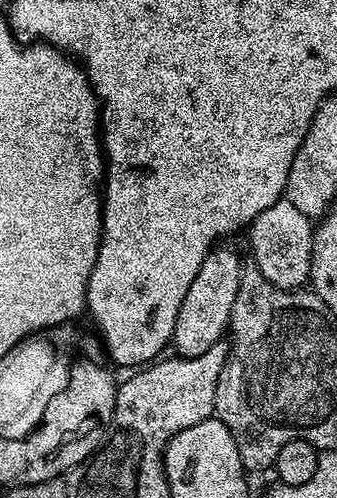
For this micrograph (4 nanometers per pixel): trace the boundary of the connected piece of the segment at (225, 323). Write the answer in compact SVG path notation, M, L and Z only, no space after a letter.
M212 248L211 252L201 263L201 271L197 271L197 275L193 278L193 283L189 283L189 291L185 291L185 299L181 299L181 307L177 311L177 319L175 320L175 329L171 333L171 341L173 342L174 352L181 357L196 357L209 351L209 347L213 347L213 343L224 340L225 334L228 332L231 323L231 312L233 311L233 303L237 299L237 291L239 284L243 278L244 262L239 262L239 257L231 249Z

